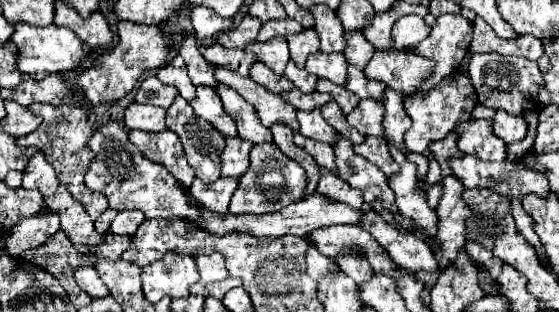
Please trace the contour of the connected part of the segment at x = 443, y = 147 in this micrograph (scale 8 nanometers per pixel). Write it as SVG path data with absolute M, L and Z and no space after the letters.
M451 131L451 135L447 135L445 139L431 143L431 151L433 151L435 159L439 161L439 165L443 167L443 177L451 175L451 171L447 171L447 159L453 155L461 155L461 151L457 147L457 139L459 139L459 135L455 131Z

